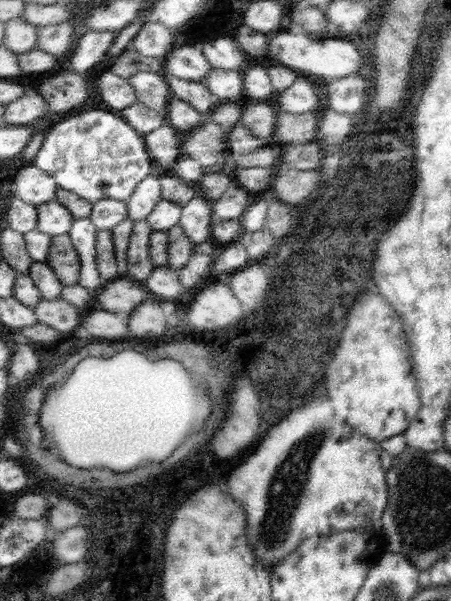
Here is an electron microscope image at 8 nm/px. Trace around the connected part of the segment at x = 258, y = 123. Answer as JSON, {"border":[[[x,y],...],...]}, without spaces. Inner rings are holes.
{"border":[[[247,99],[243,105],[240,122],[257,139],[267,143],[276,130],[278,113],[265,101],[259,101],[259,103],[253,103],[253,101],[255,100]]]}

